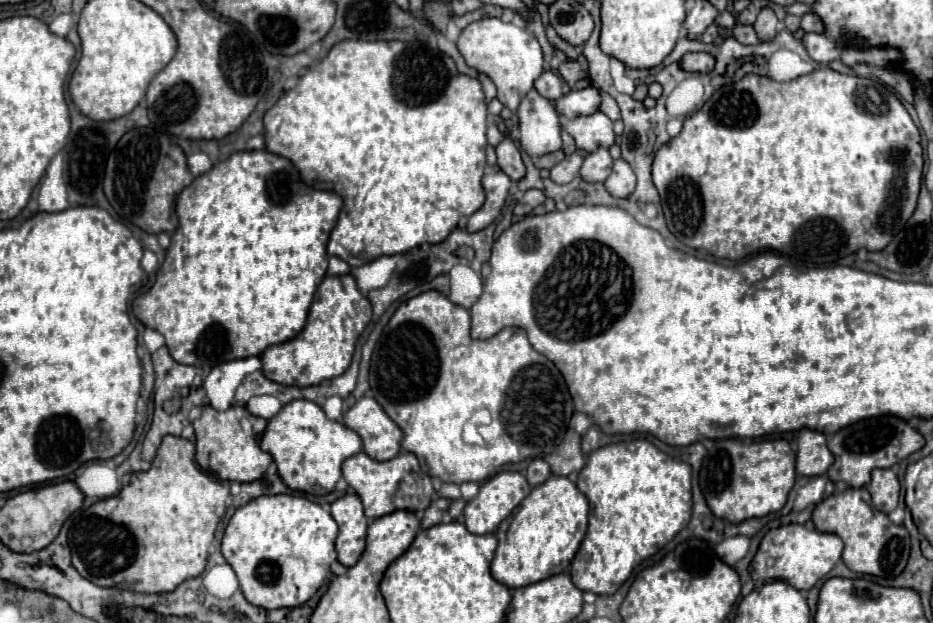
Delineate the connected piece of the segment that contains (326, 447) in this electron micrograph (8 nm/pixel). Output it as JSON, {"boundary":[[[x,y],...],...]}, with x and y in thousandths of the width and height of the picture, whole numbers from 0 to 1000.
{"boundary":[[[317,640],[307,647],[302,660],[287,676],[279,717],[294,734],[298,762],[311,785],[332,795],[349,795],[358,788],[367,766],[367,743],[388,724],[388,705],[369,679],[352,673],[345,653],[337,644]]]}

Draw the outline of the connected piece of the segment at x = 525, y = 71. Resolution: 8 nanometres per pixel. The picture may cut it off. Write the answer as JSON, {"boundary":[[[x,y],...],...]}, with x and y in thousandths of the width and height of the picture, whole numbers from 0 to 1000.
{"boundary":[[[519,27],[510,37],[504,37],[493,53],[491,79],[504,108],[521,117],[529,130],[534,143],[534,159],[549,181],[553,181],[557,162],[572,140],[572,130],[583,117],[583,88],[572,53],[568,53],[564,43],[540,37],[538,30]]]}

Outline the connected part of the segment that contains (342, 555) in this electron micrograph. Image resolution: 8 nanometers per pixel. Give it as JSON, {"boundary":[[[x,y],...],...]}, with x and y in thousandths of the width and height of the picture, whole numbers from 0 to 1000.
{"boundary":[[[371,791],[369,798],[360,801],[354,814],[356,830],[360,833],[364,856],[360,865],[362,900],[371,910],[382,907],[390,878],[392,878],[392,849],[394,833],[388,817],[388,804],[382,791]]]}

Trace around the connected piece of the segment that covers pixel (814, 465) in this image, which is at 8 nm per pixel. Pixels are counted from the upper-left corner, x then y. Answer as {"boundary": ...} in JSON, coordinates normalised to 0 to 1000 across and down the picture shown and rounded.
{"boundary":[[[860,689],[855,701],[855,727],[853,727],[853,756],[857,762],[877,766],[887,756],[894,734],[885,717],[885,698],[870,689]]]}

